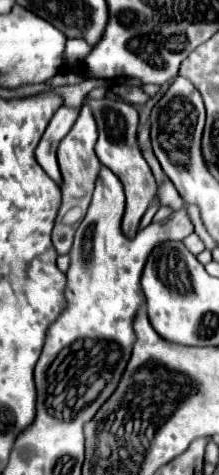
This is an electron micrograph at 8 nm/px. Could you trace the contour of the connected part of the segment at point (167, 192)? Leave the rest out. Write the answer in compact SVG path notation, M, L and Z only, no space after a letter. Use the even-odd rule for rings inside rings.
M167 182L163 188L161 188L161 204L163 206L169 206L171 210L181 210L185 206L183 198L179 196L179 192L175 190L175 186L171 182Z

